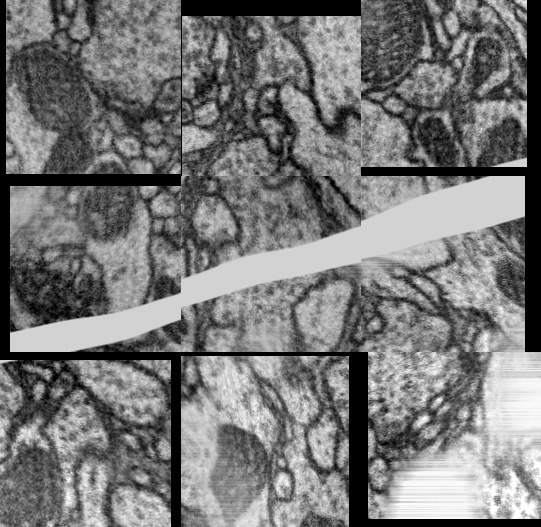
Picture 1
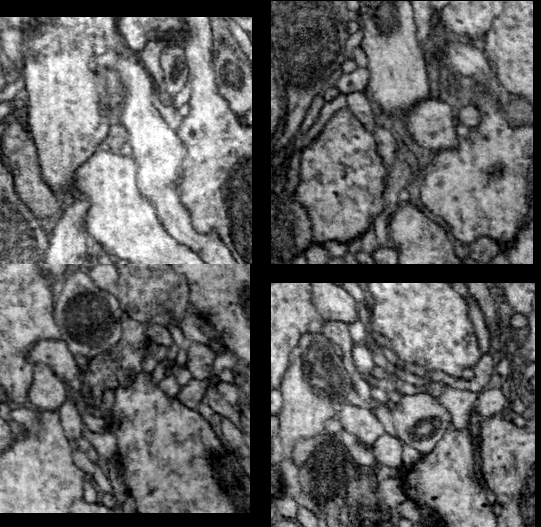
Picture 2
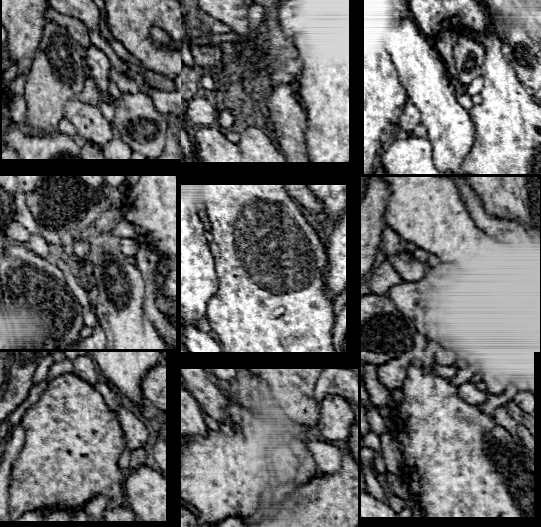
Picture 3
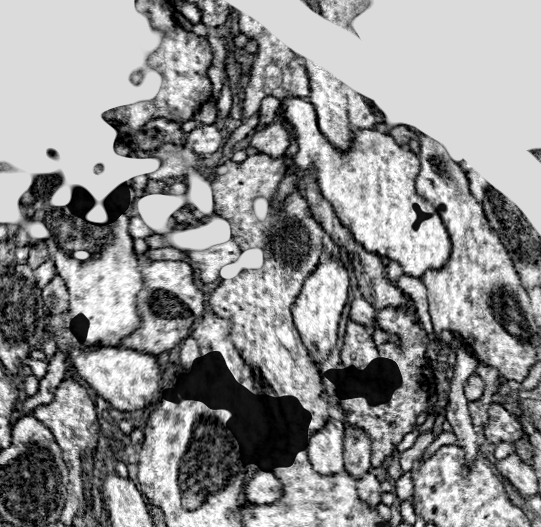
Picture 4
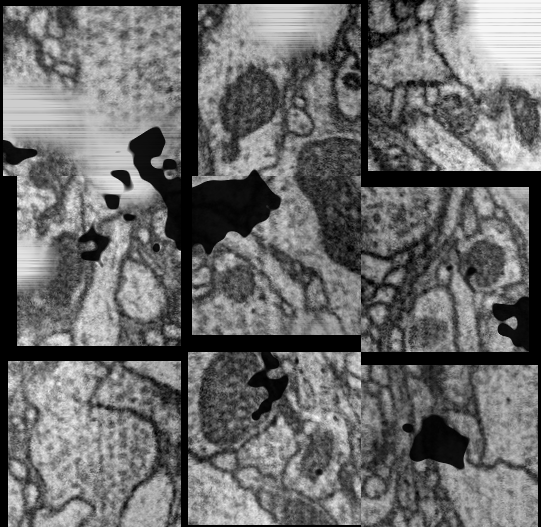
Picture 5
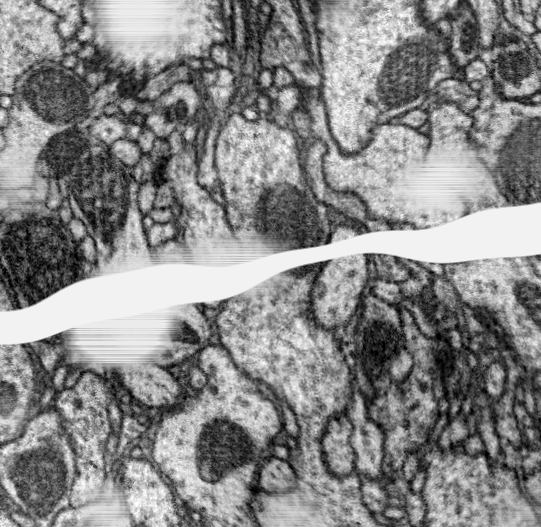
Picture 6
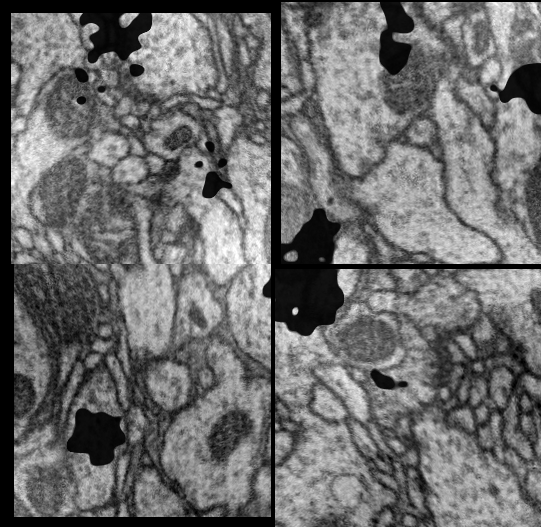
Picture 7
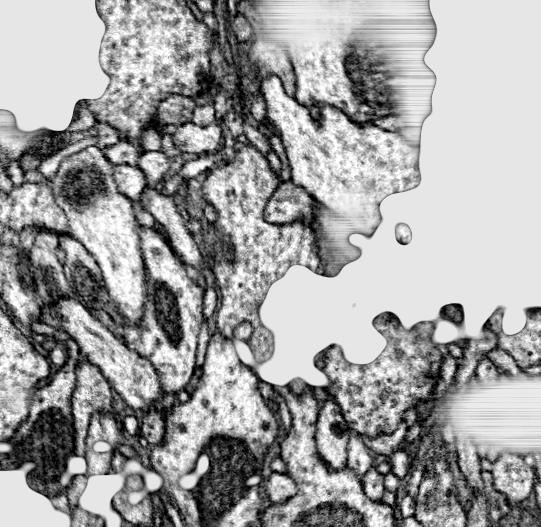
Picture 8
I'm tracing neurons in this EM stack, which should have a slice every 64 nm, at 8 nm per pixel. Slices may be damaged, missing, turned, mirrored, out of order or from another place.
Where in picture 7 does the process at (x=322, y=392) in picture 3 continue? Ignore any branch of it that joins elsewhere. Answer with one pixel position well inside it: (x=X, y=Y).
(x=335, y=376)

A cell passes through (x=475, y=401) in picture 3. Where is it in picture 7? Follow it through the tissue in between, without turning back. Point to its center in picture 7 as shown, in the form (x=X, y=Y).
(x=465, y=419)

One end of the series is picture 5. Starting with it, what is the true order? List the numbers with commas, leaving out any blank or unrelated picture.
5, 8, 1, 4, 6, 7, 2, 3

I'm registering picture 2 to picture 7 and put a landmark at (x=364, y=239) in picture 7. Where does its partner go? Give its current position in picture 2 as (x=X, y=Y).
(x=75, y=243)

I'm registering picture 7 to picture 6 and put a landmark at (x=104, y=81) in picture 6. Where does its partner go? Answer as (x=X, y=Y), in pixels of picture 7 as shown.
(x=114, y=102)

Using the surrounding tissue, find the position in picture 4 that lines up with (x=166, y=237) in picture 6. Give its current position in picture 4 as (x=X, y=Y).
(x=164, y=258)

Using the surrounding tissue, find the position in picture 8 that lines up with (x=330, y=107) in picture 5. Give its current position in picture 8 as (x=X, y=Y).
(x=318, y=465)

